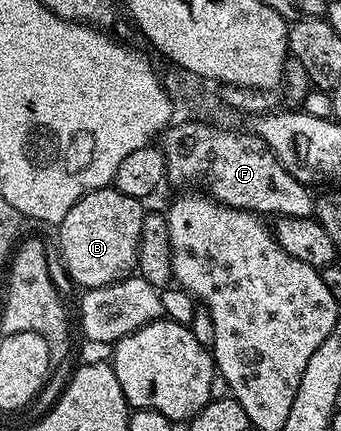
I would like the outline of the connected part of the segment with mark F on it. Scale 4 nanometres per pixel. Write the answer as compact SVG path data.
M192 118L186 121L186 124L170 123L159 136L159 147L165 155L168 183L189 184L202 176L209 180L208 195L220 204L243 208L246 212L256 212L266 217L273 216L272 218L303 218L314 215L314 193L309 193L312 191L285 169L283 162L275 158L267 142L252 134L240 136L225 128L215 128L210 122Z

